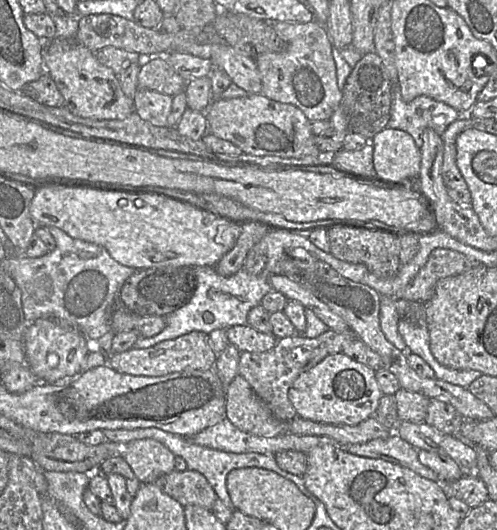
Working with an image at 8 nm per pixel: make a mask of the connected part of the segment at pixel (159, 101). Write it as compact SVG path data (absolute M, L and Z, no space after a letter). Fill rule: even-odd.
M137 88L133 97L135 112L145 121L158 127L168 126L173 97L157 91Z

